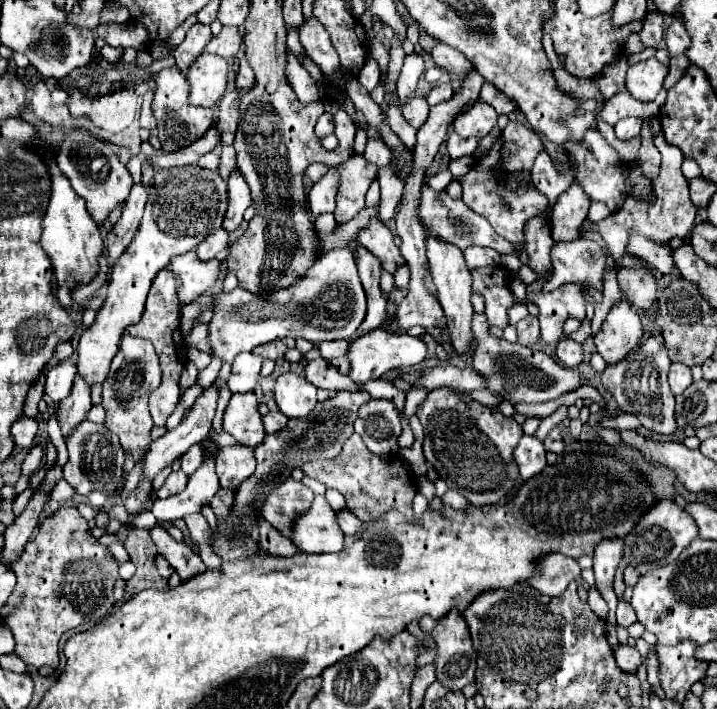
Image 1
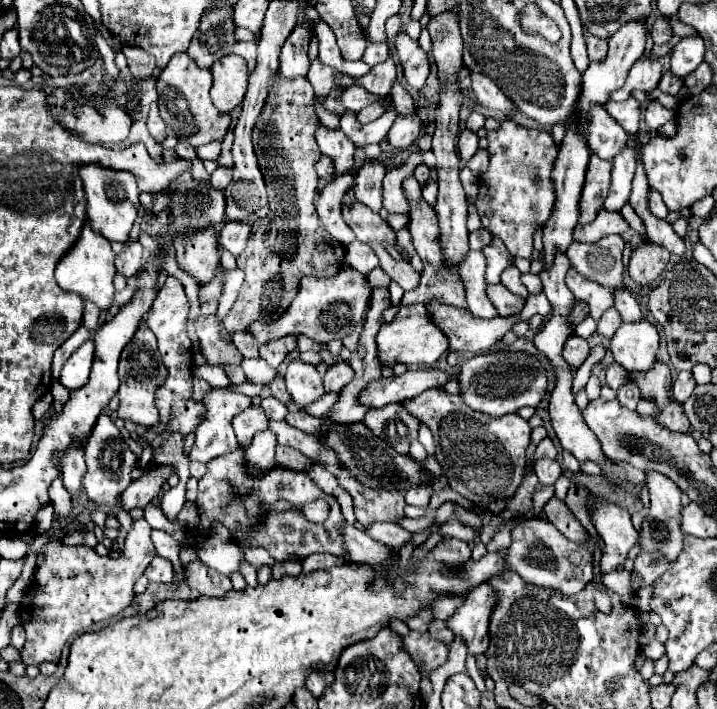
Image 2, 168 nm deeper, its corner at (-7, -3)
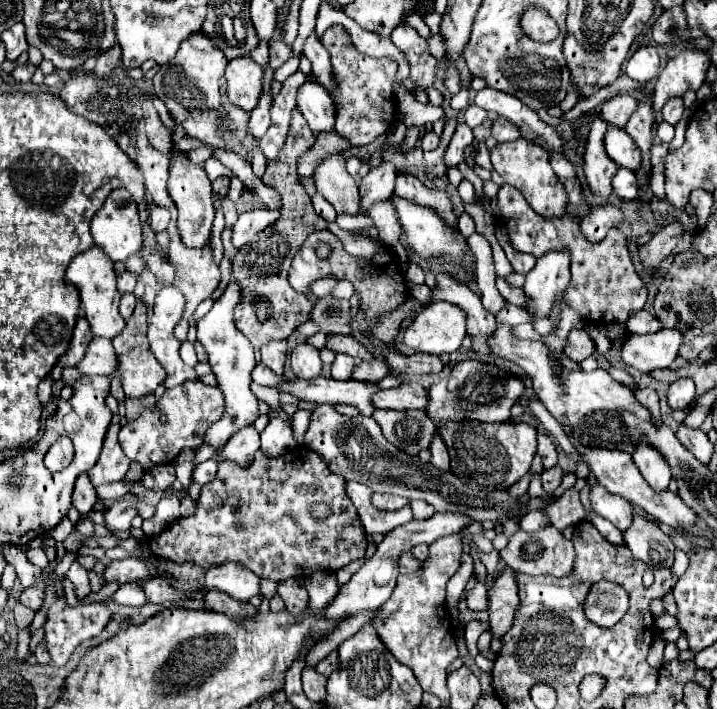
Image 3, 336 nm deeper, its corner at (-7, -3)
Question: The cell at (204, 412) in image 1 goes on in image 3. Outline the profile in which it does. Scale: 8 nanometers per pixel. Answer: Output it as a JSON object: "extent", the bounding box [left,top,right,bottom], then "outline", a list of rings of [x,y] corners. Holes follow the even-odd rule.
{"extent":[106,498,138,534],"outline":[[[120,498],[112,504],[112,508],[106,512],[106,528],[114,534],[120,530],[128,530],[132,518],[138,514],[138,506],[132,500]]]}

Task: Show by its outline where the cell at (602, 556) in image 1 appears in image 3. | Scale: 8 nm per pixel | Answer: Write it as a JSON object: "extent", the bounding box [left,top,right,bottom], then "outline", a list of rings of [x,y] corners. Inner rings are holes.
{"extent":[590,482,634,532],"outline":[[[596,482],[590,490],[590,502],[594,512],[606,518],[608,522],[612,522],[620,532],[626,532],[630,528],[634,512],[628,500],[622,500],[620,496],[610,494],[600,482]]]}

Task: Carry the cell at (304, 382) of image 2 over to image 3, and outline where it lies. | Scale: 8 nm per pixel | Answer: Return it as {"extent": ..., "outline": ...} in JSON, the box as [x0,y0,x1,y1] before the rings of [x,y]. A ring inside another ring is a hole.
{"extent":[290,342,322,380],"outline":[[[302,342],[302,344],[298,344],[292,350],[292,354],[290,354],[290,366],[292,366],[292,372],[298,378],[312,380],[312,378],[318,378],[320,376],[322,362],[320,362],[318,350],[314,346]]]}

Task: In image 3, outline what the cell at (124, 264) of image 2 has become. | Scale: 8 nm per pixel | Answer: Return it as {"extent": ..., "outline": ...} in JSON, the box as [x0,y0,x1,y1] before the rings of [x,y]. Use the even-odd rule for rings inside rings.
{"extent":[118,270,136,292],"outline":[[[124,270],[120,276],[118,276],[118,290],[120,292],[132,292],[134,286],[136,286],[136,274],[130,272],[130,270]]]}

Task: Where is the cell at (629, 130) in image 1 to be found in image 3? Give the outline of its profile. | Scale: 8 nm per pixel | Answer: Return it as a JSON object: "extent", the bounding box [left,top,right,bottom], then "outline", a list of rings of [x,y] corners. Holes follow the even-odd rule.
{"extent":[612,168,638,200],"outline":[[[618,168],[616,176],[612,178],[612,188],[614,188],[614,194],[624,200],[634,200],[638,196],[636,176],[628,168]]]}

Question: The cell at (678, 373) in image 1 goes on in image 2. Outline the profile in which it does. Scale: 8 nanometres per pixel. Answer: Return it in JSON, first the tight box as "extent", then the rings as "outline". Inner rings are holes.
{"extent":[672,372,696,402],"outline":[[[680,372],[672,384],[672,398],[676,402],[684,402],[686,398],[690,398],[694,388],[696,388],[696,380],[692,372]]]}

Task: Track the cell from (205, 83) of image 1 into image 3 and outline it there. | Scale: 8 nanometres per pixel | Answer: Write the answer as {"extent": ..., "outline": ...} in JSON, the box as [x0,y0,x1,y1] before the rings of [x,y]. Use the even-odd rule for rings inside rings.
{"extent":[226,56,264,112],"outline":[[[248,56],[230,60],[226,66],[226,96],[232,104],[240,106],[244,112],[250,112],[258,104],[262,92],[264,70]]]}

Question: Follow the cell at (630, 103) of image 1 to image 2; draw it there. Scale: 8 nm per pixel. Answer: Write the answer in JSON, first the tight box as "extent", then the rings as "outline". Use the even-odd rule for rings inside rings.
{"extent":[606,98,640,134],"outline":[[[628,98],[624,102],[608,102],[606,112],[628,132],[634,134],[638,130],[638,122],[640,122],[640,102],[636,98]]]}

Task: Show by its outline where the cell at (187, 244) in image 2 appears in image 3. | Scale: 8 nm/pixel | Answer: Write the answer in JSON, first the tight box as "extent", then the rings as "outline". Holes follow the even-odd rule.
{"extent":[168,152,214,248],"outline":[[[174,152],[170,158],[170,180],[168,180],[168,194],[178,208],[178,232],[188,248],[204,248],[210,242],[210,230],[214,220],[214,206],[212,206],[212,186],[202,170],[202,166],[190,164],[182,152]]]}

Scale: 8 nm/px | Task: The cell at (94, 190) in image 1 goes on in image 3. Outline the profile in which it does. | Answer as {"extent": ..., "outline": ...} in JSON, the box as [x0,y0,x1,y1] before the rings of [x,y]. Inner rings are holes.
{"extent":[90,188,142,262],"outline":[[[116,188],[110,192],[102,208],[94,214],[90,222],[90,232],[92,232],[94,244],[102,246],[112,262],[126,262],[128,256],[132,256],[142,248],[142,222],[138,216],[136,202],[126,188]]]}

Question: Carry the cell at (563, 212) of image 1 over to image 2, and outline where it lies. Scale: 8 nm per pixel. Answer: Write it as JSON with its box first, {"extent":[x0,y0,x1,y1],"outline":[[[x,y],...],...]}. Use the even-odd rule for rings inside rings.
{"extent":[580,154,612,224],"outline":[[[594,154],[590,156],[586,182],[584,182],[584,190],[580,198],[580,224],[592,222],[598,210],[602,208],[610,188],[610,170],[612,170],[612,162],[600,160]]]}

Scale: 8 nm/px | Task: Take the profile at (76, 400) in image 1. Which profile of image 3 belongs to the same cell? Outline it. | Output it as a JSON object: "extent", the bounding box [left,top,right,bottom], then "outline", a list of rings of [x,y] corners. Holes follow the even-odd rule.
{"extent":[72,474,96,514],"outline":[[[80,474],[76,478],[74,484],[74,492],[72,492],[72,506],[80,512],[80,514],[88,514],[94,508],[96,502],[96,490],[88,480],[88,474]]]}

